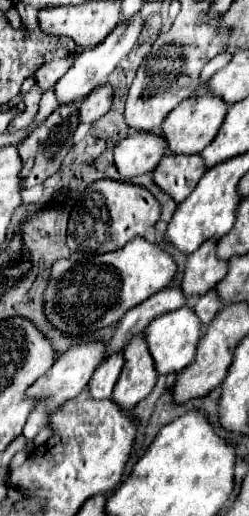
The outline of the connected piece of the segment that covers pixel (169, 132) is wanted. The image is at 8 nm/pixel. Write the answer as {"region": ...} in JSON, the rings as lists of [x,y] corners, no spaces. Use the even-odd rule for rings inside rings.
{"region":[[[202,95],[196,99],[194,97],[184,99],[176,109],[172,109],[168,113],[168,117],[164,119],[164,123],[160,127],[160,137],[164,137],[164,141],[168,143],[166,153],[172,153],[172,155],[200,153],[216,137],[220,125],[224,123],[226,111],[228,111],[228,105],[220,105],[220,101],[212,101],[212,97],[208,97],[208,95]]]}

